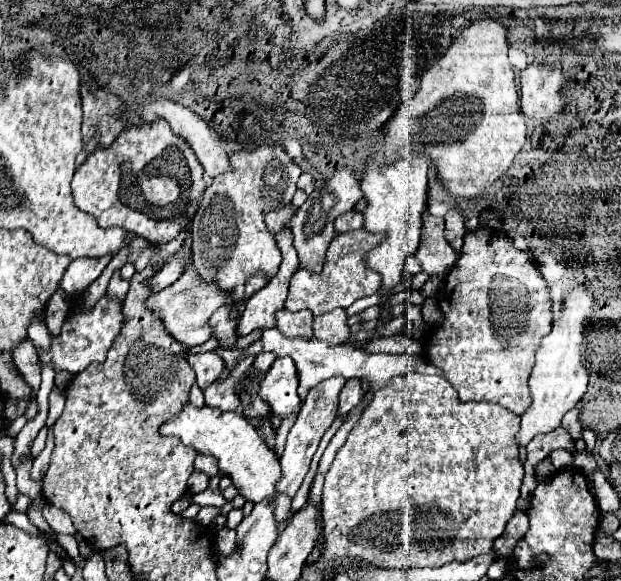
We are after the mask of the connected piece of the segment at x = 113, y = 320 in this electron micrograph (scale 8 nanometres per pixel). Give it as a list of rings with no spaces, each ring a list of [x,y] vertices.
[[[107,297],[99,299],[91,313],[79,313],[77,309],[71,309],[71,317],[65,321],[61,329],[61,337],[51,341],[51,349],[47,353],[39,353],[39,361],[47,363],[53,361],[57,371],[69,371],[69,373],[81,373],[89,363],[93,361],[105,361],[105,355],[117,337],[121,329],[121,305],[119,301],[109,301]]]

